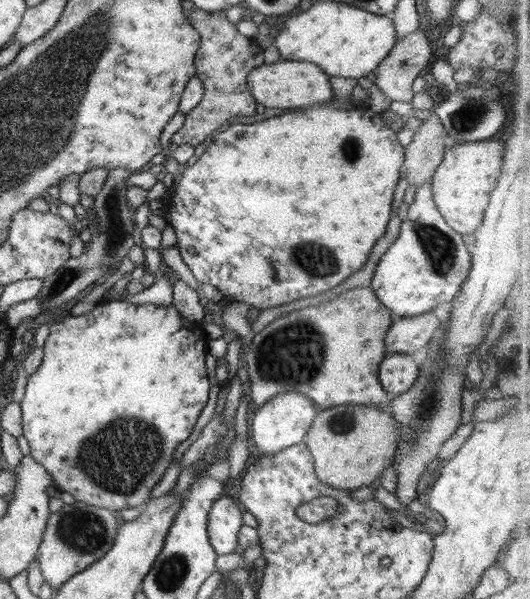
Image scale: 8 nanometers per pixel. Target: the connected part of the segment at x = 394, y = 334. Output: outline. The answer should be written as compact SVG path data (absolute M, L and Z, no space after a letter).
M433 311L391 323L384 337L387 353L412 355L430 343L443 323Z

